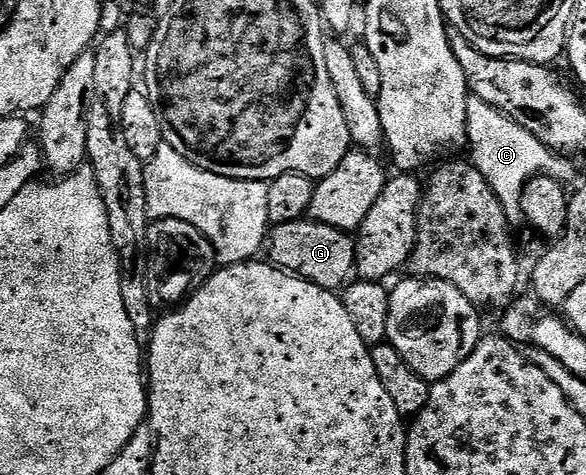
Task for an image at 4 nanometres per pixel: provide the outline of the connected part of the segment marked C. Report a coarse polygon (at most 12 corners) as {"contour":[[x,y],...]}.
{"contour":[[469,99],[471,163],[510,218],[532,177],[569,161],[494,106]]}

